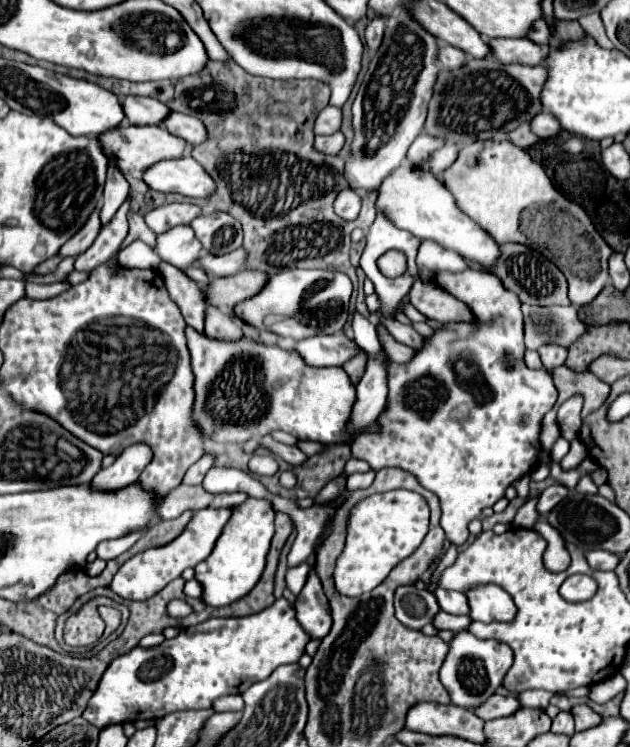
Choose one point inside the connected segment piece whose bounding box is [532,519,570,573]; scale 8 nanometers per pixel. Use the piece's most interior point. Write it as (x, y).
(557, 558)

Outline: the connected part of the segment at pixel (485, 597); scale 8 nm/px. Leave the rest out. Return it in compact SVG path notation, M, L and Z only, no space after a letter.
M476 585L464 591L470 605L470 617L476 621L512 621L516 617L516 605L508 593L498 585Z

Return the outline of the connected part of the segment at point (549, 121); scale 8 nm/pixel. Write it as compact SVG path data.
M540 111L538 115L534 115L534 119L530 121L530 129L534 135L538 135L540 139L552 139L558 135L560 125L558 121L554 121L554 117L550 117L550 113Z

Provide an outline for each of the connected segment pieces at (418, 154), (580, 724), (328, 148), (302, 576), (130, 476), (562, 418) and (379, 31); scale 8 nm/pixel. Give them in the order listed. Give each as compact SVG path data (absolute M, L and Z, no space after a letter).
M422 133L422 135L412 143L412 147L408 149L408 161L410 161L412 165L418 165L426 155L430 155L430 153L432 153L434 149L438 149L438 147L442 147L442 143L440 143L438 139Z
M574 705L570 709L574 721L576 721L576 731L582 731L582 729L590 729L594 725L598 725L598 721L602 721L602 717L598 713L594 713L588 705Z
M338 131L328 137L314 137L314 149L326 155L336 155L344 145L344 135Z
M304 561L304 563L298 565L298 567L292 567L292 569L286 573L288 589L290 589L294 595L298 595L298 593L302 591L302 587L304 587L304 583L306 583L306 579L308 579L308 573L310 573L310 563L308 563L308 561Z
M142 443L130 445L128 449L122 451L122 455L116 457L116 461L110 467L100 469L98 475L90 481L90 485L102 491L124 489L140 477L144 465L150 463L150 457L152 453L148 445L142 445Z
M574 395L570 397L566 403L560 405L558 409L558 415L556 415L556 423L558 423L558 429L560 429L560 435L568 441L576 439L578 431L580 431L580 409L582 409L582 397L580 395Z
M374 17L372 23L366 27L366 45L372 53L378 51L380 43L382 43L382 35L384 35L384 21L382 21L382 17Z

